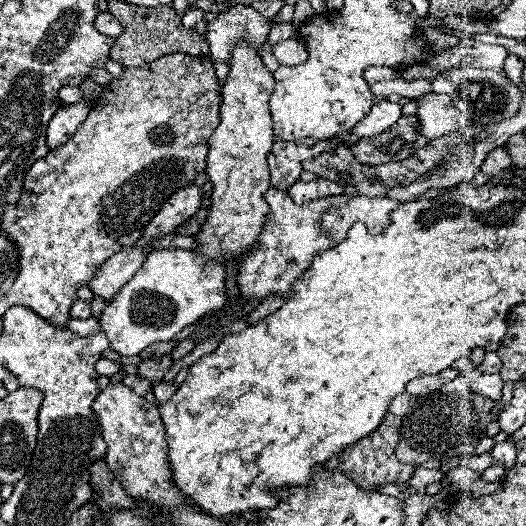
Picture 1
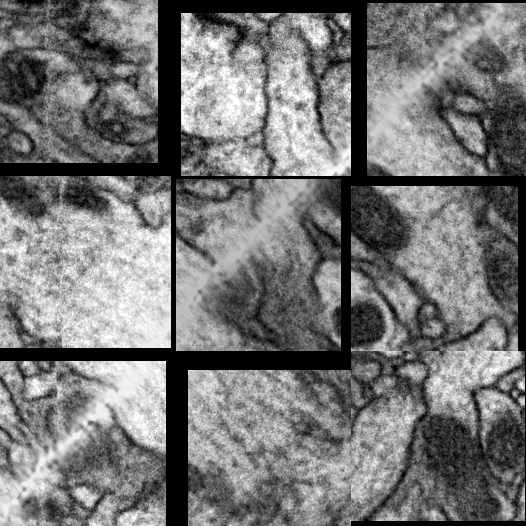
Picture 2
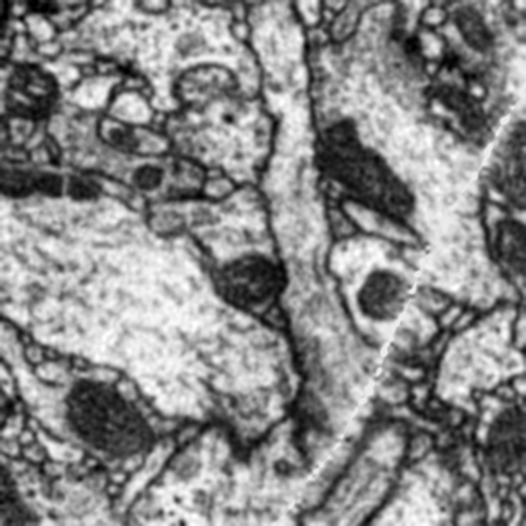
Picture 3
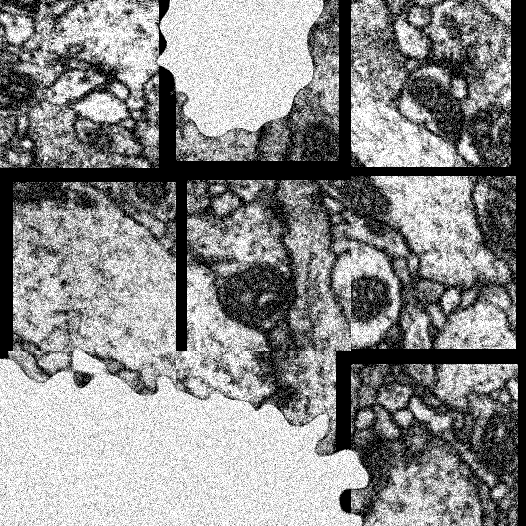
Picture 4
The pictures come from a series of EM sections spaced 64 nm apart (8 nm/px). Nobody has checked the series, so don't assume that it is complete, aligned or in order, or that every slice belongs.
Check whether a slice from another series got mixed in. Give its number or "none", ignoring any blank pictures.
none

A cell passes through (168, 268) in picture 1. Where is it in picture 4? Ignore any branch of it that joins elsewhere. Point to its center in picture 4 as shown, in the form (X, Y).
(361, 297)

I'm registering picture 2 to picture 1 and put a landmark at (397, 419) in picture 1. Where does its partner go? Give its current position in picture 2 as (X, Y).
(109, 433)

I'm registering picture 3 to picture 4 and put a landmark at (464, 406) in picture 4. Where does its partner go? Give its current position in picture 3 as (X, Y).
(468, 401)

